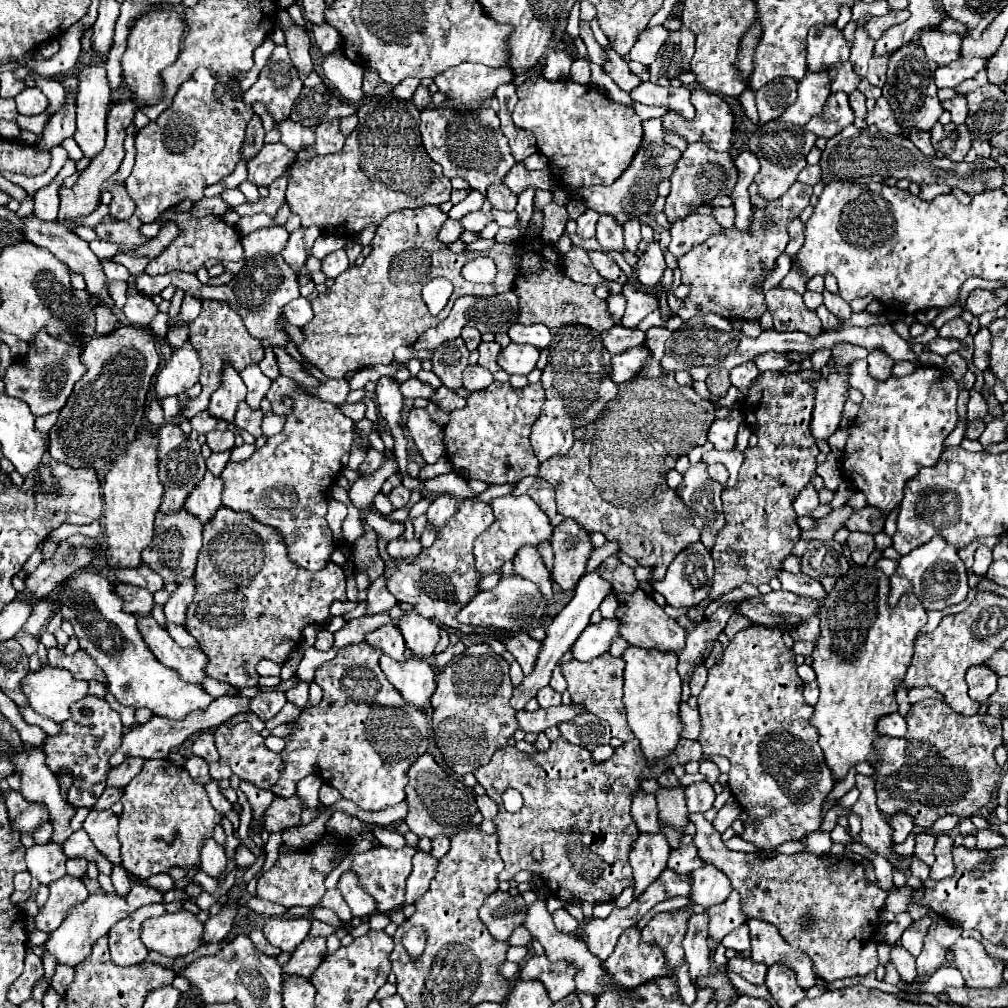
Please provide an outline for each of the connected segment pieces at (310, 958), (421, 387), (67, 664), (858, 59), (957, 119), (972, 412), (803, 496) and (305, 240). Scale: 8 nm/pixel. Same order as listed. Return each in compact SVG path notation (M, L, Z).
M307 936L291 954L289 962L283 966L283 974L303 976L311 982L311 974L319 968L327 954L325 942L327 942L325 936Z
M415 376L401 384L401 394L403 394L403 398L407 398L407 400L415 400L415 398L431 398L433 392L435 392L435 390L433 390L429 384L419 382Z
M49 648L49 664L69 670L75 680L105 682L103 670L99 670L95 660L89 654L85 654L83 650L77 650L75 654L67 656L67 654L61 654L61 648Z
M863 26L857 28L855 32L855 42L853 42L853 48L851 48L851 62L853 62L853 70L855 74L863 80L865 78L865 72L867 72L867 62L869 58L873 56L873 44L875 40L869 38L867 30Z
M955 96L953 100L947 100L947 102L943 102L941 106L951 112L951 120L953 120L955 124L965 124L967 112L969 112L965 96Z
M974 386L969 389L969 401L967 404L968 421L983 419L988 414L988 405L982 394L976 391Z
M809 484L793 502L797 516L809 516L817 506L819 506L819 496L817 496L817 490L813 488L813 484Z
M295 230L285 246L285 262L291 266L291 270L295 274L305 274L305 276L311 276L311 270L307 270L307 258L311 254L311 246L313 242L317 240L317 236L321 234L321 230Z

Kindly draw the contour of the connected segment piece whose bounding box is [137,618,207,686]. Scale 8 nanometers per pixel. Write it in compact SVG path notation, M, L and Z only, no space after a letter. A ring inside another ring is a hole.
M137 618L141 634L155 654L155 658L165 664L167 668L173 668L179 678L187 684L197 684L207 678L205 666L207 666L207 656L201 650L195 648L181 648L165 628L161 628L155 618Z

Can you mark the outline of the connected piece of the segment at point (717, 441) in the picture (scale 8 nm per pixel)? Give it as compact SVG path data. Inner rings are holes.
M735 408L729 418L715 420L707 432L707 440L715 446L715 450L733 450L737 428L743 422L743 410Z

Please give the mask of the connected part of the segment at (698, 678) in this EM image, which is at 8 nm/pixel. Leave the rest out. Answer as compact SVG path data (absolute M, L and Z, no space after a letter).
M703 664L691 674L689 686L691 686L691 694L693 694L693 696L697 696L697 694L701 692L701 688L703 688L703 684L705 684L705 676L707 676L707 668L705 668Z

